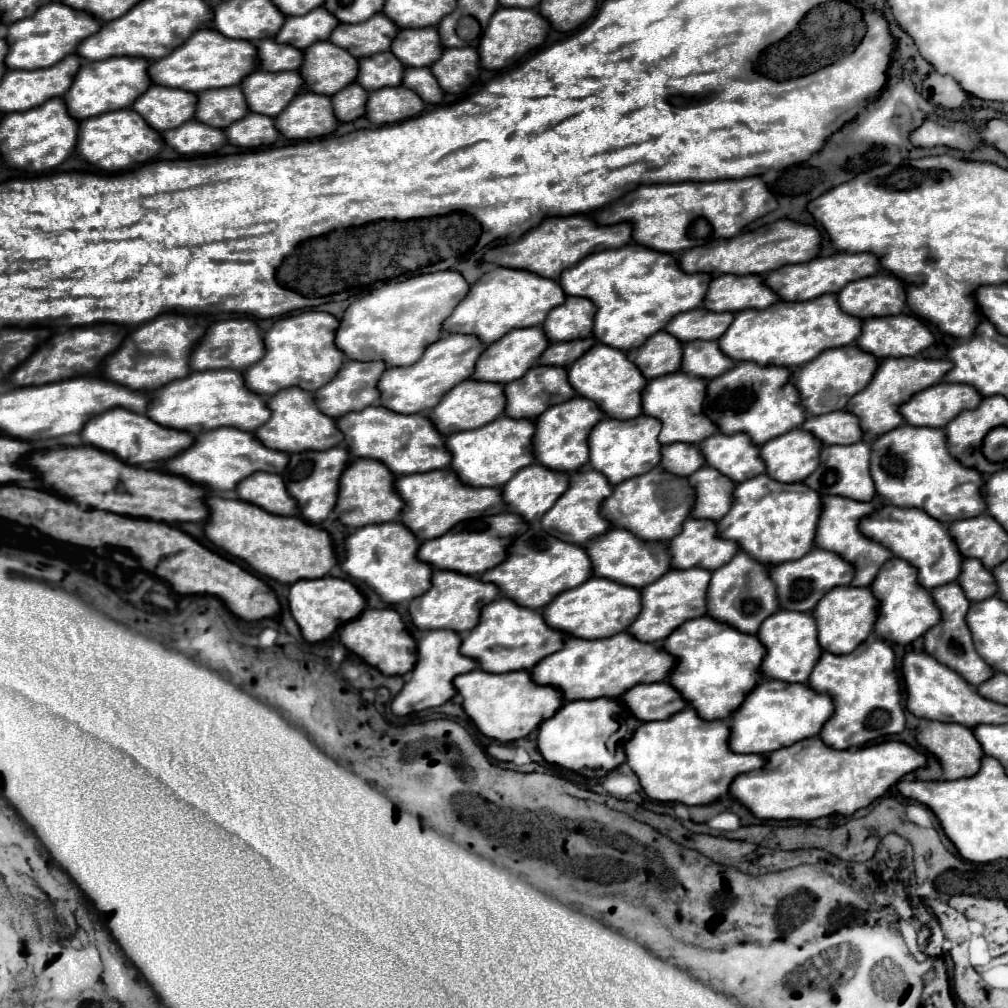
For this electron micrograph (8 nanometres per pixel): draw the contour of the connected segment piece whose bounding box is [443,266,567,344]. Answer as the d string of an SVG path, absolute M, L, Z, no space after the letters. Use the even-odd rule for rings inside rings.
M501 268L487 272L473 286L469 296L455 308L455 312L443 322L445 332L461 332L475 334L483 344L491 344L511 332L513 328L541 326L545 316L559 304L565 302L565 292L557 288L555 280L537 276L529 270L517 268Z

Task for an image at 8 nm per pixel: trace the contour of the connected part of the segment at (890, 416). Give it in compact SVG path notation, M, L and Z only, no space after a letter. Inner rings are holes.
M911 358L909 360L883 360L879 372L873 376L871 384L855 394L847 408L849 412L853 412L859 420L861 420L861 428L865 432L863 440L871 442L877 436L897 428L903 424L903 416L899 412L901 404L909 402L917 392L941 382L941 376L945 376L945 372L949 372L949 360L933 360L933 358Z

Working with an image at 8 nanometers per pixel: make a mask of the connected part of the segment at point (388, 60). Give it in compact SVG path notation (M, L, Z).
M381 52L359 60L357 82L367 92L375 92L377 88L401 84L403 74L405 74L405 64L401 64L401 60L393 56L393 52Z

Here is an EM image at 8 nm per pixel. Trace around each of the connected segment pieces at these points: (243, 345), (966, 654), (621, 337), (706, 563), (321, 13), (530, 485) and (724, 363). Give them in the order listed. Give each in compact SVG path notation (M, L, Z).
M233 318L215 322L207 334L201 338L199 346L191 354L191 370L239 370L243 372L249 368L249 364L255 364L261 360L261 336L263 332L251 318Z
M957 582L933 588L931 596L941 610L943 620L925 632L925 636L923 636L925 652L931 654L935 660L941 660L941 664L959 672L969 684L973 684L973 686L983 684L995 672L993 672L993 668L989 668L989 664L985 664L985 660L981 660L981 656L977 656L977 650L973 648L973 636L969 636L969 628L965 628L965 612L969 610L971 602L965 600L965 592L961 592L961 586Z
M633 242L625 248L589 254L585 260L565 270L559 284L569 296L589 298L599 308L593 326L597 342L629 352L629 348L645 344L653 332L663 330L673 316L703 306L711 276L681 272L673 254Z
M687 518L683 524L681 534L677 534L669 542L669 554L671 554L671 564L673 568L705 568L705 570L717 570L739 552L737 544L729 544L729 540L717 540L717 532L713 532L713 520L697 520L697 518Z
M315 8L305 16L287 16L285 26L279 30L275 40L305 50L319 40L329 40L335 26L337 20L333 20L333 14L327 8Z
M531 464L521 468L505 486L503 486L503 500L517 510L517 514L525 520L525 522L535 522L541 520L541 516L553 508L553 500L557 500L557 496L561 496L561 492L565 492L565 484L569 484L569 474L561 472L561 476L557 476L557 472L549 470L549 468L541 468L541 464Z
M693 340L683 344L683 362L679 370L691 376L713 380L721 376L721 372L733 368L733 364L735 360L729 360L729 356L725 356L721 348L717 348L715 340L713 342Z

